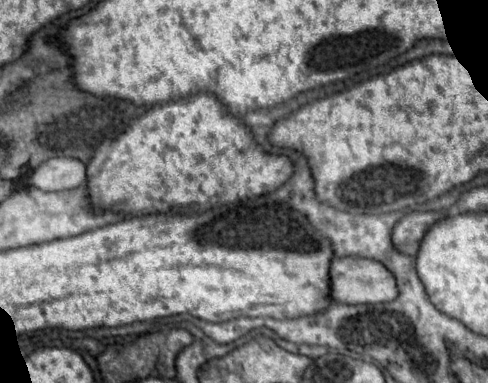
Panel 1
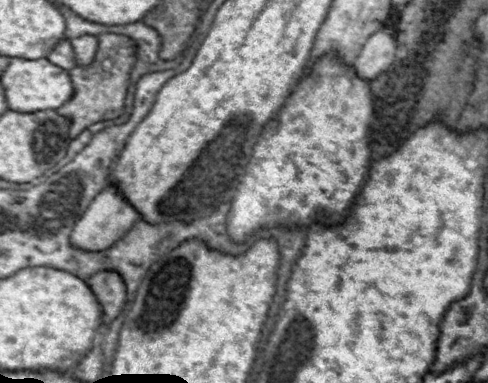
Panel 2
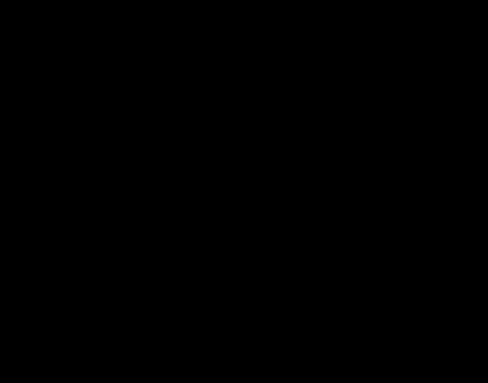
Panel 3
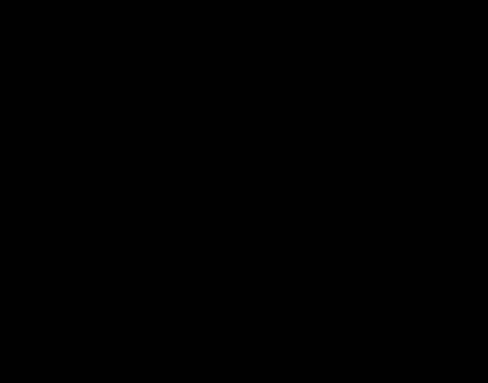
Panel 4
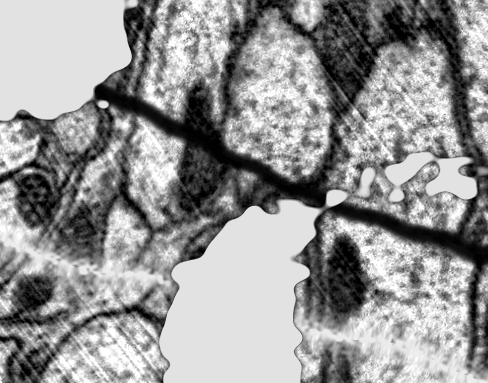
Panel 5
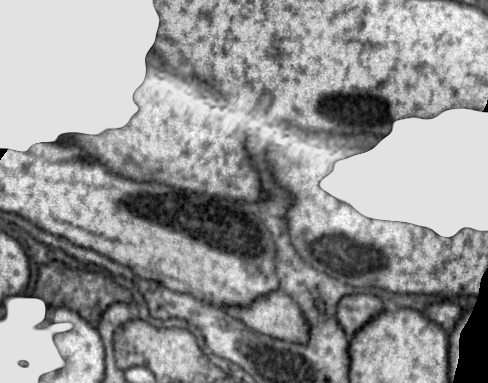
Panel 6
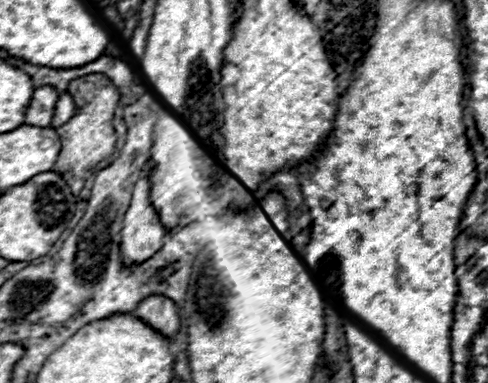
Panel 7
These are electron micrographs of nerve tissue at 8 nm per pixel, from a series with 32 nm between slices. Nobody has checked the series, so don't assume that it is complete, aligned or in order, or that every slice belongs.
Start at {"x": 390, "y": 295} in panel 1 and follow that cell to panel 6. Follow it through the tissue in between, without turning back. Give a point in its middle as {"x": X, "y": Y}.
{"x": 277, "y": 314}

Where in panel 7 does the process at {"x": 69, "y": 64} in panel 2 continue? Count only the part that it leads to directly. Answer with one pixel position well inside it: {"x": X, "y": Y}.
{"x": 44, "y": 100}

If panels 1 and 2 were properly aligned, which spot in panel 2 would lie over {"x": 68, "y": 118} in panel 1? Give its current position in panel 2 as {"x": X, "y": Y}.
{"x": 412, "y": 102}

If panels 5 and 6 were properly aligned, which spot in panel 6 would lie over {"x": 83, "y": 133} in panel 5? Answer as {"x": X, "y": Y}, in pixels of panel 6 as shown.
{"x": 183, "y": 346}

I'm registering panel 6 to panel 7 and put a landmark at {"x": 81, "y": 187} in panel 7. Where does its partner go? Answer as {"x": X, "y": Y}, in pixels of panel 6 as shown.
{"x": 218, "y": 370}

